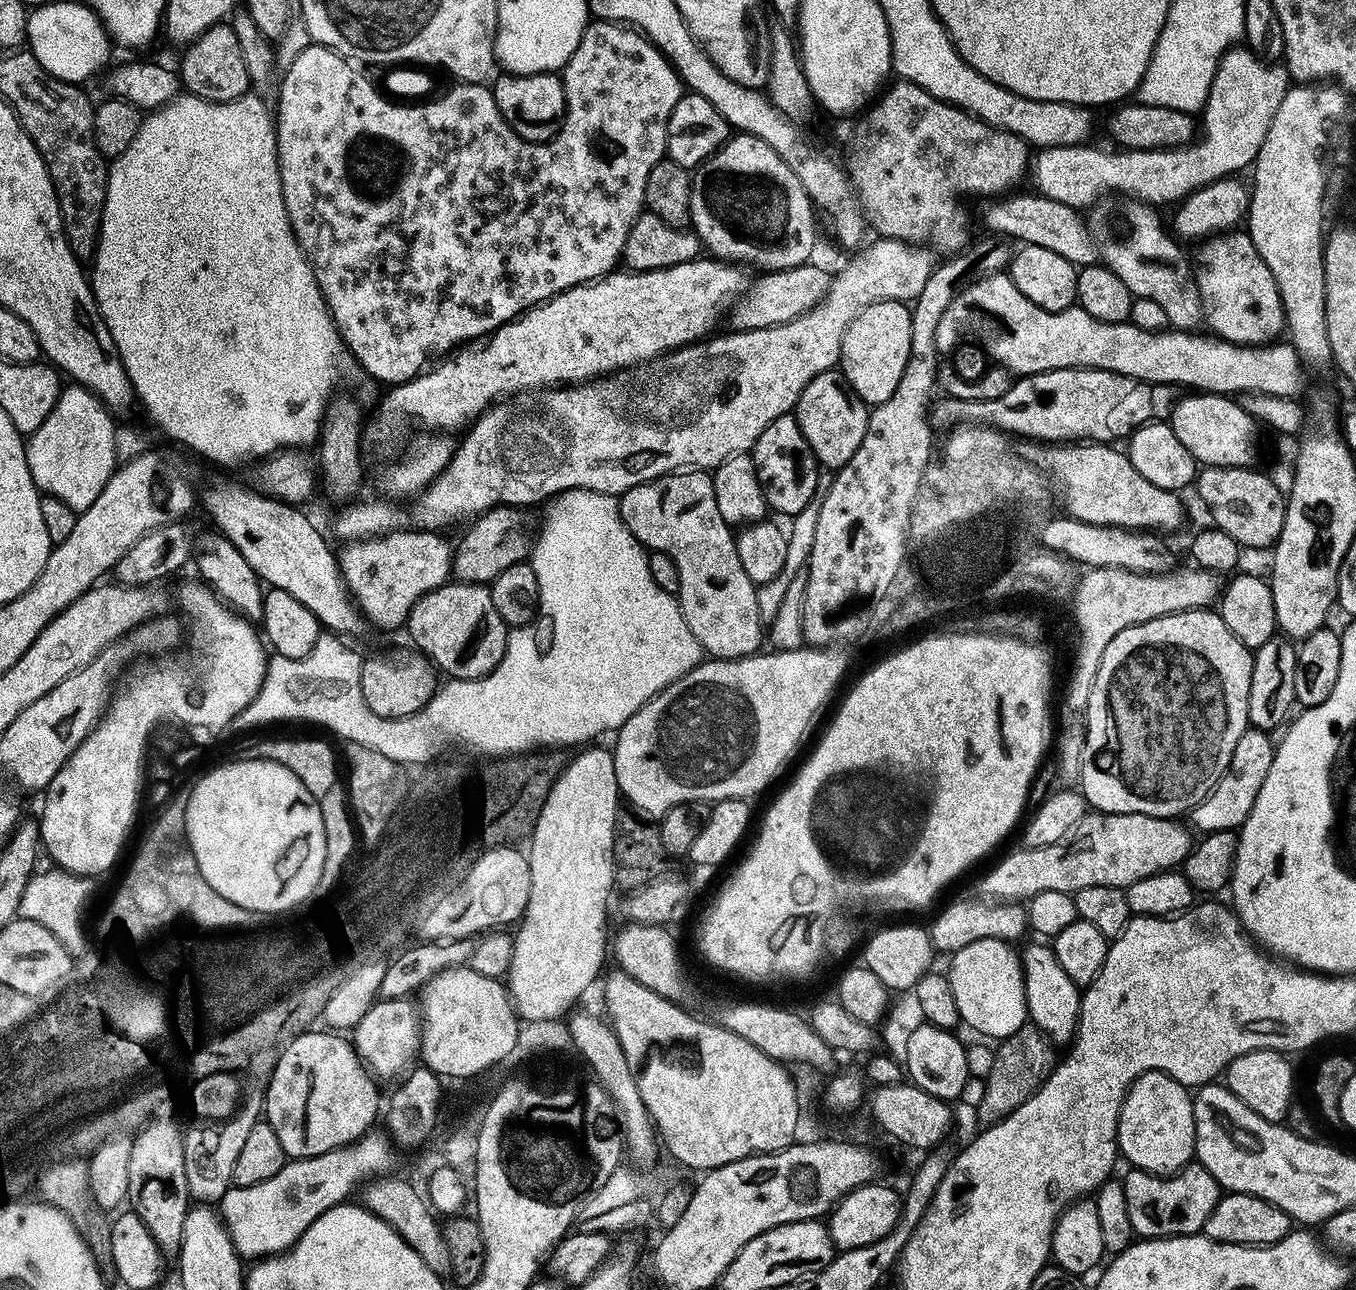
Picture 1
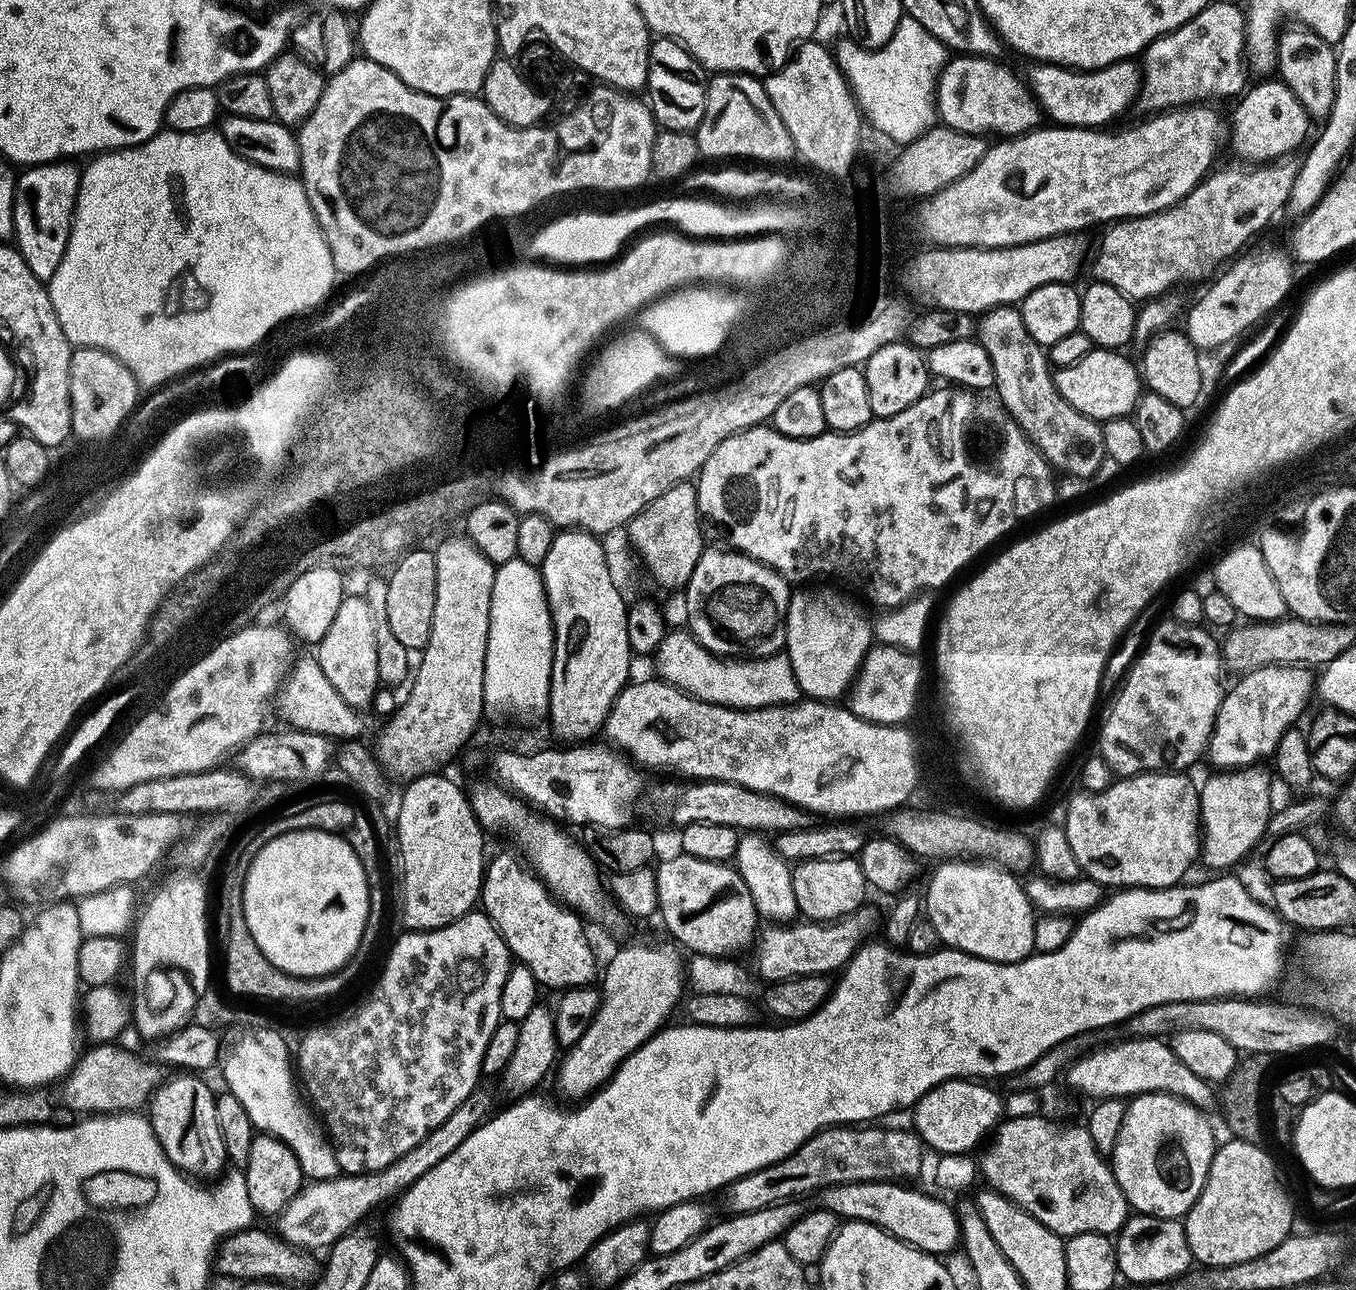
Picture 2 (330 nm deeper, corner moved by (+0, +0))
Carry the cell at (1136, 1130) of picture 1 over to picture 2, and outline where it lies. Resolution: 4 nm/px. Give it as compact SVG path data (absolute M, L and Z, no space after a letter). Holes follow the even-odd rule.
M1146 1092L1142 1096L1131 1097L1124 1109L1122 1130L1110 1154L1110 1167L1122 1194L1137 1213L1171 1220L1188 1215L1200 1191L1204 1189L1212 1165L1212 1155L1218 1147L1218 1140L1212 1137L1212 1128L1204 1116L1207 1115L1201 1109L1169 1092Z

